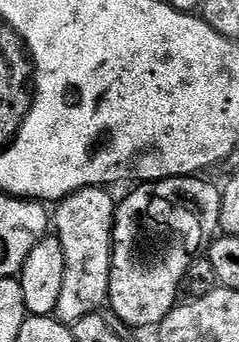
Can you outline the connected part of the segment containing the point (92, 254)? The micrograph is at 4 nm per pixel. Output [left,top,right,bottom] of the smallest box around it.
[52,187,115,326]

